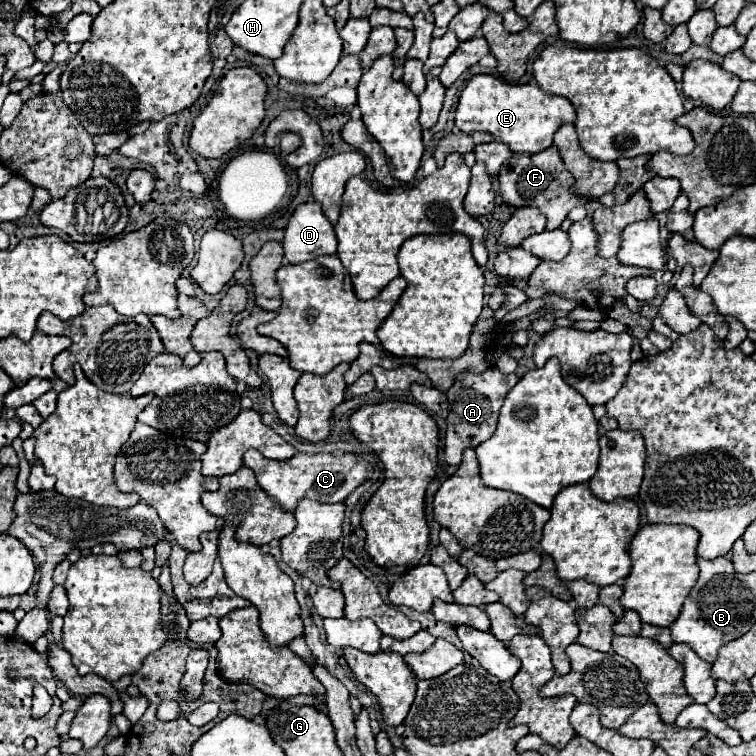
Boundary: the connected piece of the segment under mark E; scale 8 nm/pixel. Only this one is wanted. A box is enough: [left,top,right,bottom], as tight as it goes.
[456,75,576,153]

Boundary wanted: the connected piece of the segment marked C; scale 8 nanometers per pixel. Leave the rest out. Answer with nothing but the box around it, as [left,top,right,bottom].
[244,451,374,511]

